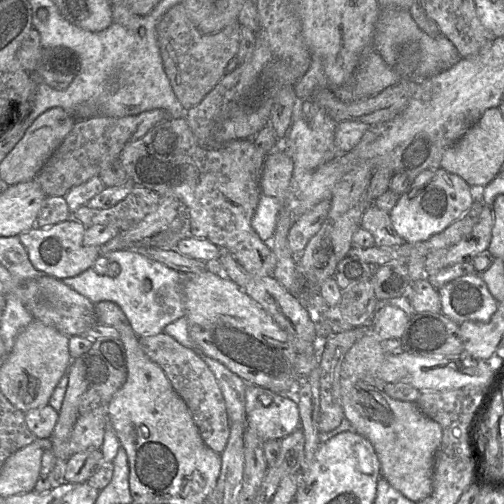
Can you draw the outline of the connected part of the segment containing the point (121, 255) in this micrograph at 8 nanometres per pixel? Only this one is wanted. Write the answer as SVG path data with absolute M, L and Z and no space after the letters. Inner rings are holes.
M113 250L103 256L106 256L109 262L117 262L120 265L121 271L117 277L102 276L89 268L62 281L94 304L102 301L117 304L139 338L161 333L167 325L186 317L184 284L187 274L147 258L136 250ZM145 279L150 280L152 284L148 292L143 292L142 284Z

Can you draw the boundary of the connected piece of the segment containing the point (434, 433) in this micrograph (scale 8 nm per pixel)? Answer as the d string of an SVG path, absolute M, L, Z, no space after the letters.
M343 378L340 386L344 415L353 430L367 438L374 447L380 463L380 477L414 502L429 496L434 456L442 438L441 426L427 417L415 402L391 398L360 378Z

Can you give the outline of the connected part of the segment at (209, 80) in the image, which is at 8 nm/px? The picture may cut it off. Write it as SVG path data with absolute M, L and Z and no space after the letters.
M181 3L173 6L163 16L157 26L157 40L163 66L174 94L185 110L189 110L200 103L225 75L229 62L232 59L236 59L240 45L240 32L241 25L238 20L236 20L217 33L203 34L192 23L186 13L185 7Z

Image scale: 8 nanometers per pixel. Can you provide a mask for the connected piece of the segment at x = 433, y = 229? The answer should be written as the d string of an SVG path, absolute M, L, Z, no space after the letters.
M437 168L418 174L391 210L393 228L406 243L426 241L465 214L473 203L471 187L459 176Z

